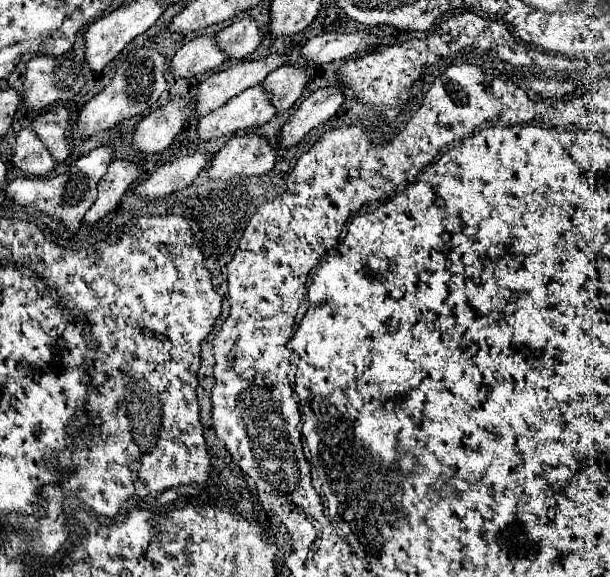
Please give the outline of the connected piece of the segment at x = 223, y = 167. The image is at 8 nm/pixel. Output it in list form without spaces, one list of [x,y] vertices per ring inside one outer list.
[[[254,133],[232,137],[214,157],[208,169],[210,179],[230,181],[236,177],[260,177],[274,167],[272,145]]]

